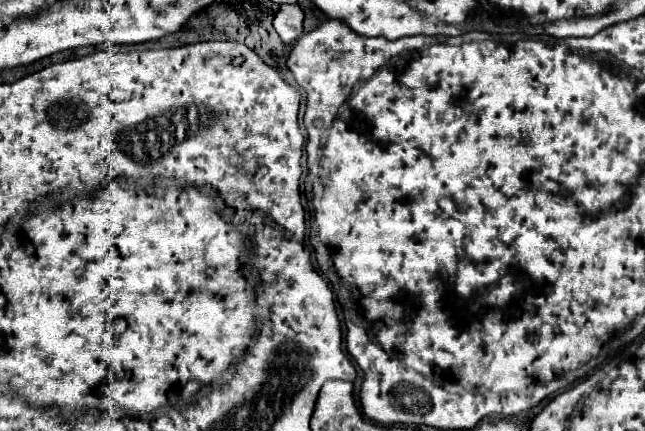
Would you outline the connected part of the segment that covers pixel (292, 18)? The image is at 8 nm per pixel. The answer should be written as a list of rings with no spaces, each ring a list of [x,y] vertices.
[[[282,4],[276,18],[274,18],[274,28],[282,42],[290,44],[302,36],[302,20],[304,14],[298,4]]]

